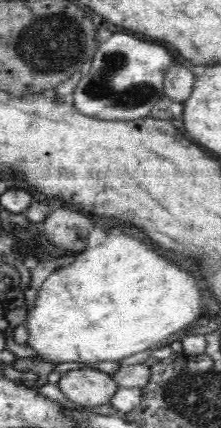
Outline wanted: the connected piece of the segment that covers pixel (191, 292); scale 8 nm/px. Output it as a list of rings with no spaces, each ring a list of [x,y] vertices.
[[[113,226],[106,234],[104,242],[95,247],[84,248],[84,251],[75,255],[74,260],[65,267],[61,267],[58,271],[55,271],[48,275],[48,278],[43,282],[43,286],[39,288],[39,294],[37,294],[37,302],[35,302],[35,308],[29,312],[29,334],[31,338],[27,341],[26,345],[31,346],[39,356],[43,356],[45,361],[57,360],[59,363],[100,363],[106,361],[117,361],[133,356],[137,353],[149,350],[157,343],[162,342],[171,335],[176,334],[179,330],[183,330],[188,326],[191,326],[199,317],[203,316],[205,310],[203,303],[201,302],[201,284],[199,283],[199,277],[193,276],[191,270],[175,264],[175,262],[169,262],[167,258],[159,256],[153,248],[147,250],[147,244],[125,234],[119,226]]]

